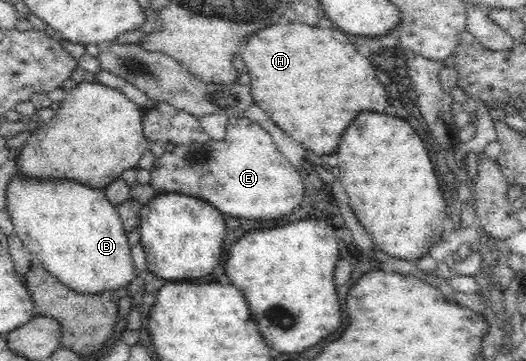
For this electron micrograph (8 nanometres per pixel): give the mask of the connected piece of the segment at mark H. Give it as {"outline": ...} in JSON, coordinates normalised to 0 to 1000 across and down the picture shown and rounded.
{"outline":[[[542,61],[517,66],[483,94],[458,125],[460,166],[470,183],[475,211],[475,255],[485,288],[555,382],[563,385],[576,407],[589,418],[601,438],[616,427],[635,427],[643,416],[646,382],[665,338],[692,307],[730,313],[738,280],[734,241],[715,211],[715,186],[703,161],[684,152],[677,127],[665,114],[662,91],[637,78],[616,78],[605,66],[589,69],[574,61]]]}

